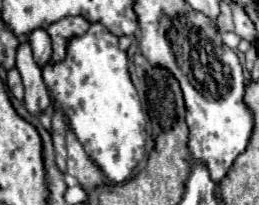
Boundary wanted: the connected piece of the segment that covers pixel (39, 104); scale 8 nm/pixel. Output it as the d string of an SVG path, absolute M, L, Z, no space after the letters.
M28 43L20 45L20 51L16 55L16 69L20 71L24 83L24 107L32 117L40 117L40 113L50 107L50 95L42 79L42 69L32 59Z

